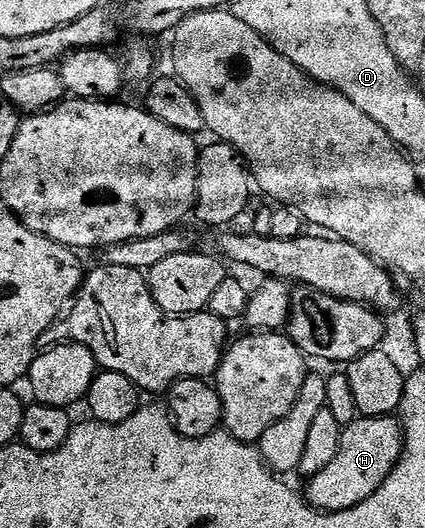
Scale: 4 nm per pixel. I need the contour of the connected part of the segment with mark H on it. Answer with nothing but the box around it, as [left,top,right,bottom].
[305,415,402,512]

